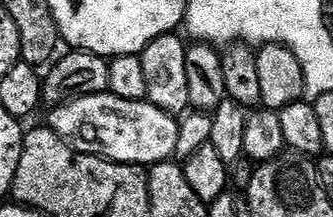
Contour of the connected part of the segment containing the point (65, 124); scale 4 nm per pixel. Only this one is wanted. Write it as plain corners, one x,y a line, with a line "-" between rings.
107,91
93,93
87,97
71,97
69,101
51,108
49,112
49,128
61,135
79,153
91,153
94,157
104,157
108,161
118,161
122,165
143,167
159,165
161,161
171,160
175,156
179,118
175,114
164,112
148,100
129,101

